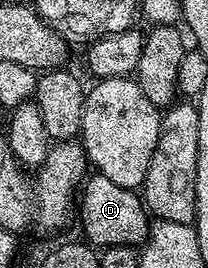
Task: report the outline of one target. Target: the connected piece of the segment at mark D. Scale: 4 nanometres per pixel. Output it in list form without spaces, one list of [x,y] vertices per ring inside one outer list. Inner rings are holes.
[[[94,172],[85,179],[80,190],[80,218],[85,241],[95,248],[108,246],[141,247],[149,239],[152,218],[143,195],[138,190],[120,188],[108,176]]]

